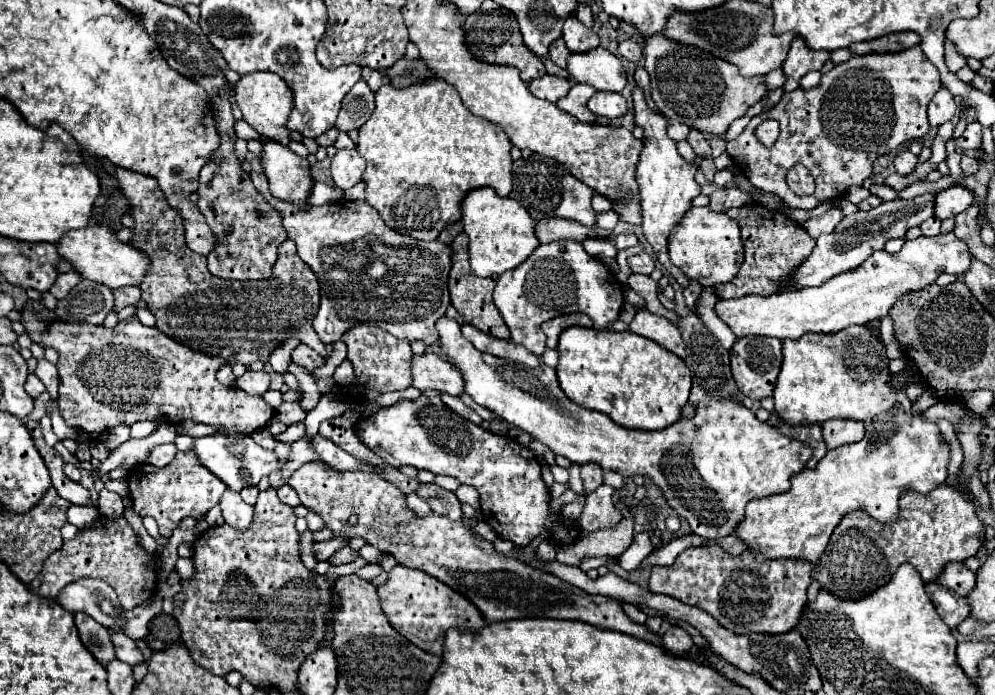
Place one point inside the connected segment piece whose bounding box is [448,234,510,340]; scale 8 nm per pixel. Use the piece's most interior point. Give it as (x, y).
(471, 295)

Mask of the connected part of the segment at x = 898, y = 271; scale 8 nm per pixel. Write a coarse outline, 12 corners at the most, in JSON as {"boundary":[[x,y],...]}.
{"boundary":[[954,232],[874,252],[818,288],[718,300],[738,338],[798,340],[880,320],[960,276]]}

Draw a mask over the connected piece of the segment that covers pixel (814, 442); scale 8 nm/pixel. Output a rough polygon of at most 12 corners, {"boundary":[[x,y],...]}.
{"boundary":[[818,424],[802,428],[798,440],[814,450],[808,468],[816,468],[826,454],[822,428]]}

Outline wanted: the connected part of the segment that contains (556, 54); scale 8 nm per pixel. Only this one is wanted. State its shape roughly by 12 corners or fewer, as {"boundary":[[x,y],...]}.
{"boundary":[[562,38],[550,44],[550,58],[560,68],[566,66],[570,54]]}

